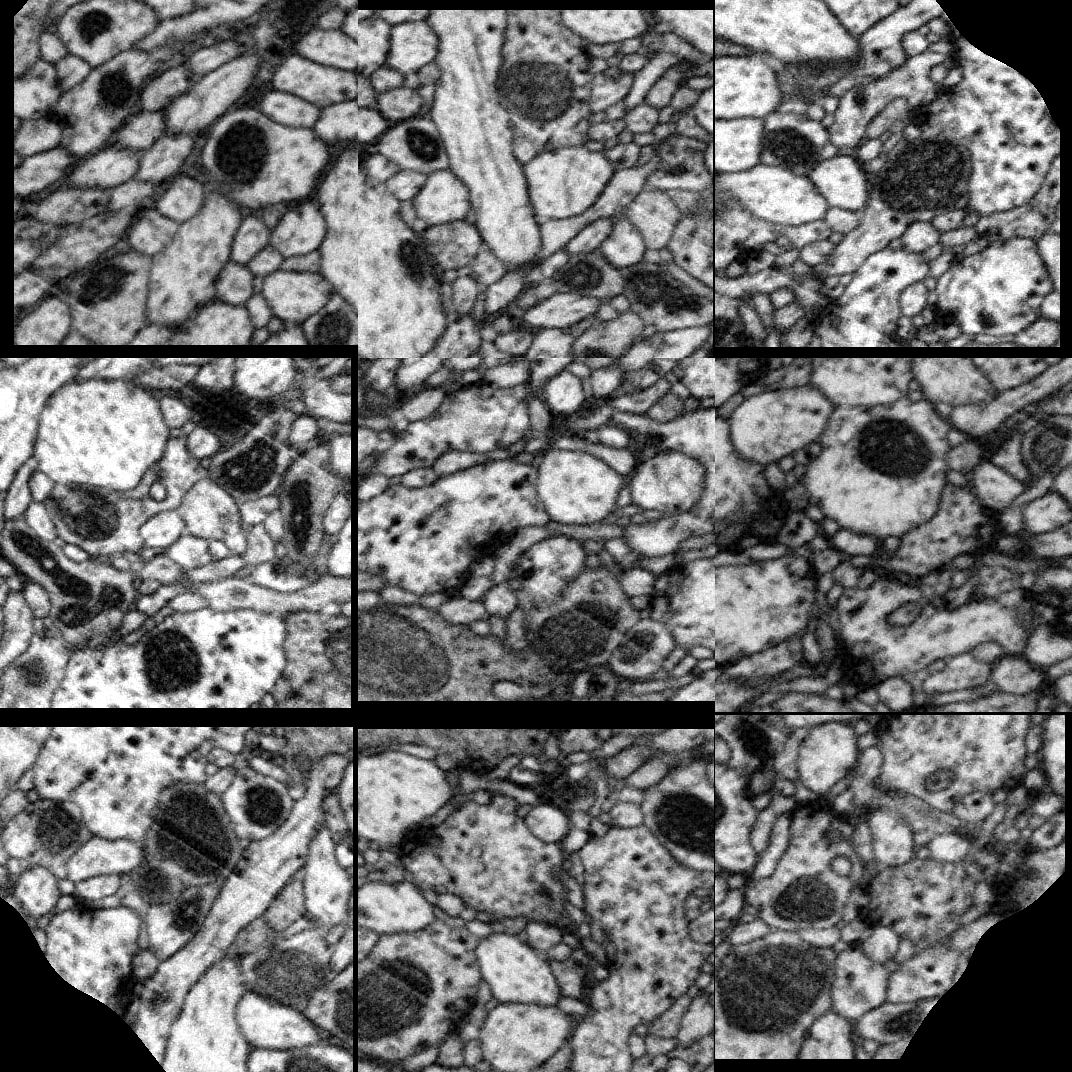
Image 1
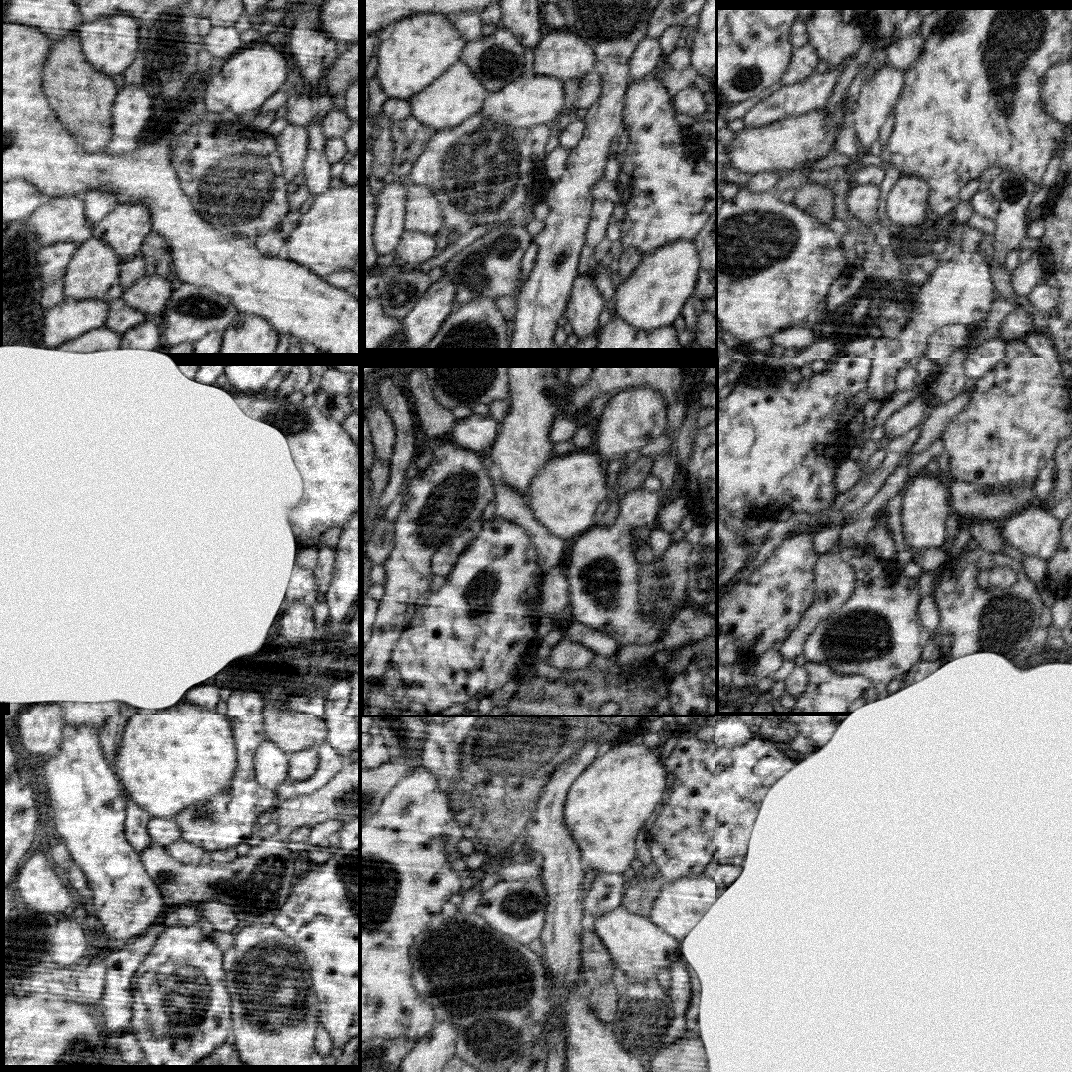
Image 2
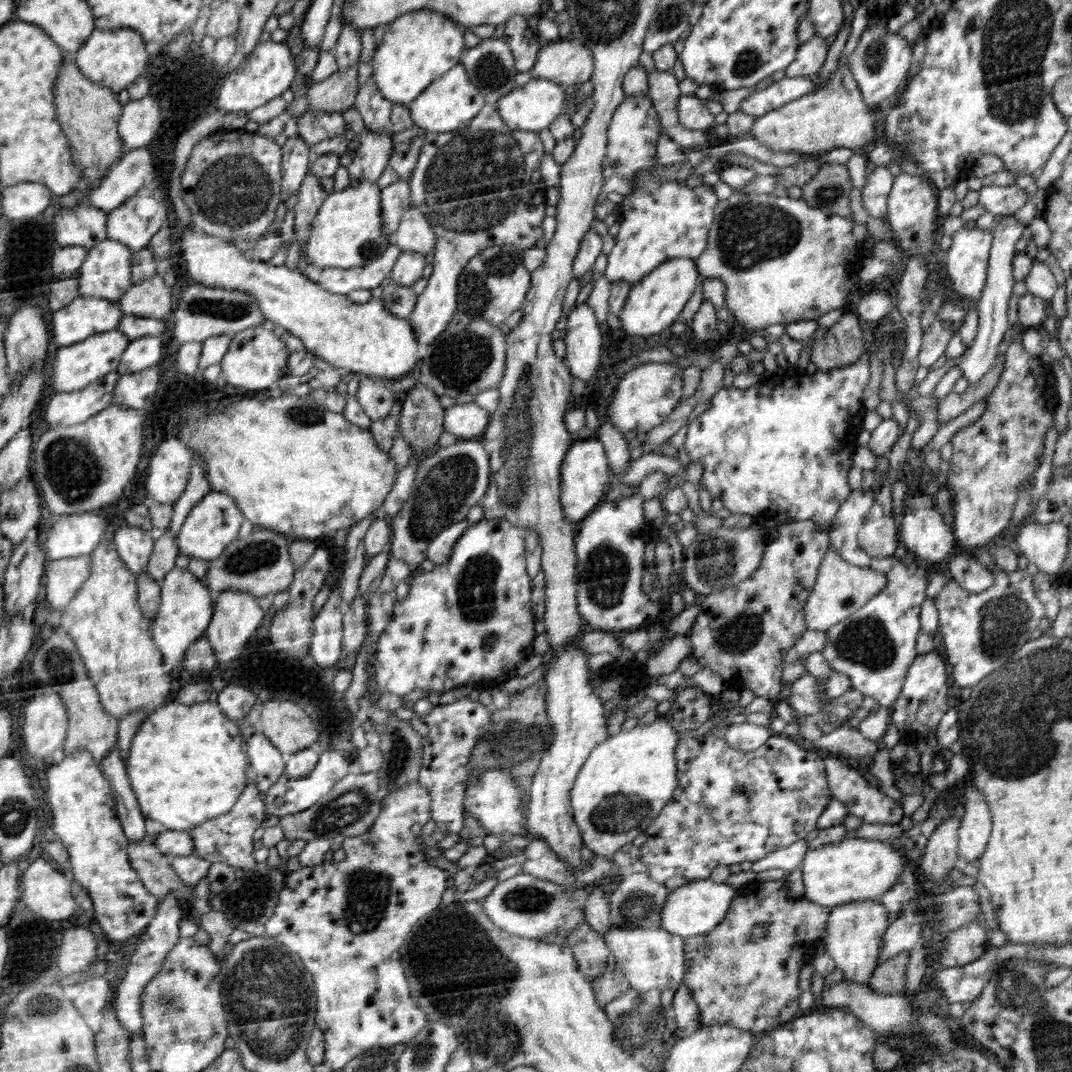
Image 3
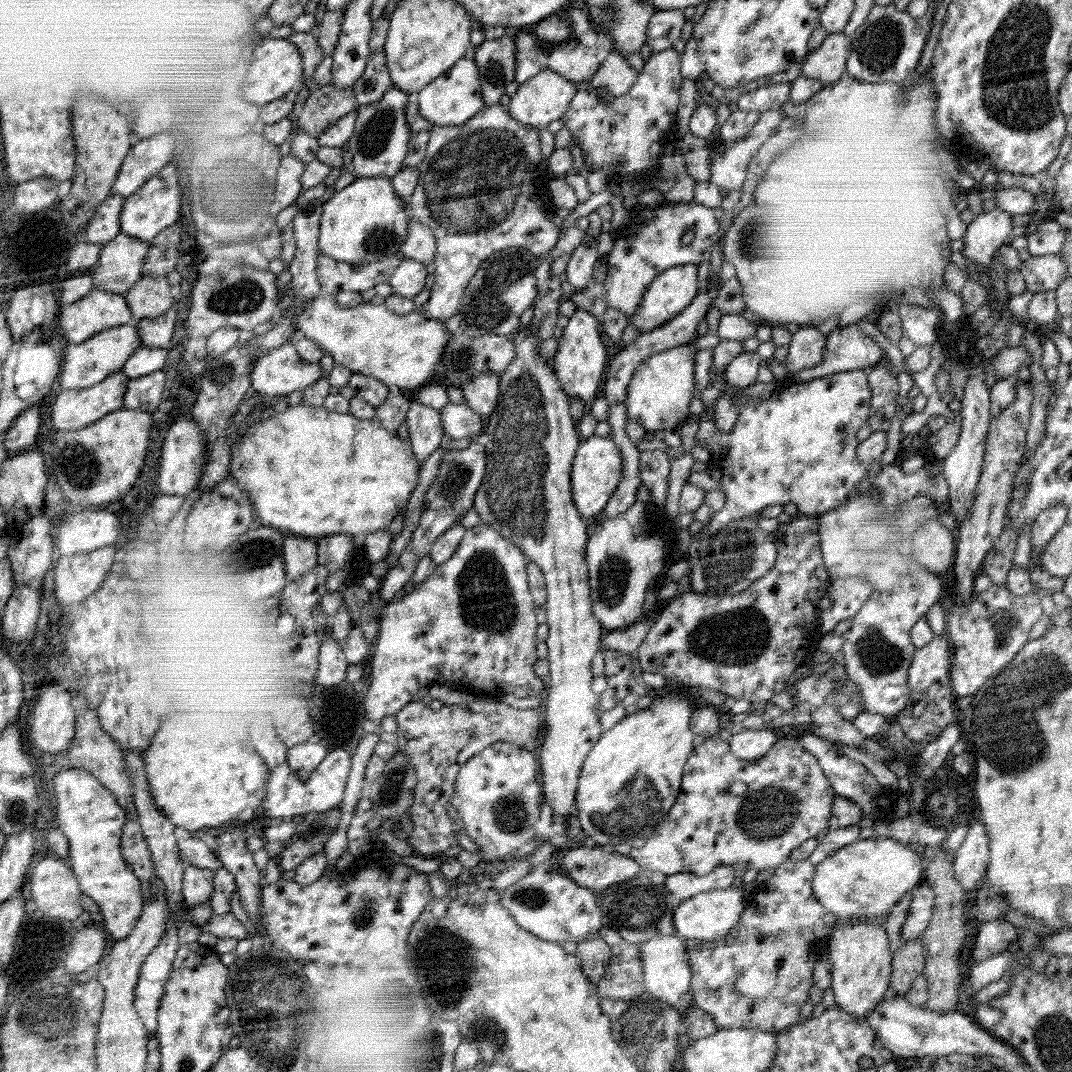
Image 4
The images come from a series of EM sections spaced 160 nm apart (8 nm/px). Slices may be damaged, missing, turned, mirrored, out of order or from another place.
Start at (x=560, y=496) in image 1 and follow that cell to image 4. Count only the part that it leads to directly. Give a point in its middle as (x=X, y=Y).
(x=598, y=469)

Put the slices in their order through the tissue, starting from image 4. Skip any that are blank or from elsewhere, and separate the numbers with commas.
4, 3, 2, 1

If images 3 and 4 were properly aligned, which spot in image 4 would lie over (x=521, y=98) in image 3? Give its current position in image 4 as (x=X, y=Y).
(x=521, y=98)

